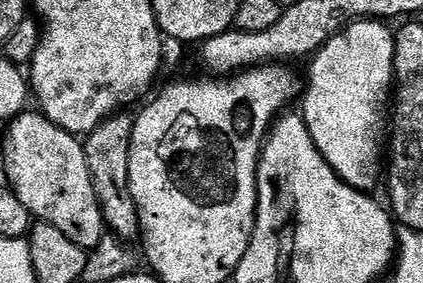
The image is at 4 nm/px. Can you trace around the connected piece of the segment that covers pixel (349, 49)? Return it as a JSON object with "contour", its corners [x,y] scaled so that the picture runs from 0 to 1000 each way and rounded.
{"contour":[[[901,67],[827,74],[806,113],[778,134],[759,173],[738,191],[730,230],[730,290],[719,290],[721,385],[716,410],[735,491],[764,562],[835,668],[882,675],[891,636],[905,625],[905,527],[901,481],[915,470],[915,375],[924,357],[924,318],[934,300],[929,212],[934,208],[934,117]]]}

